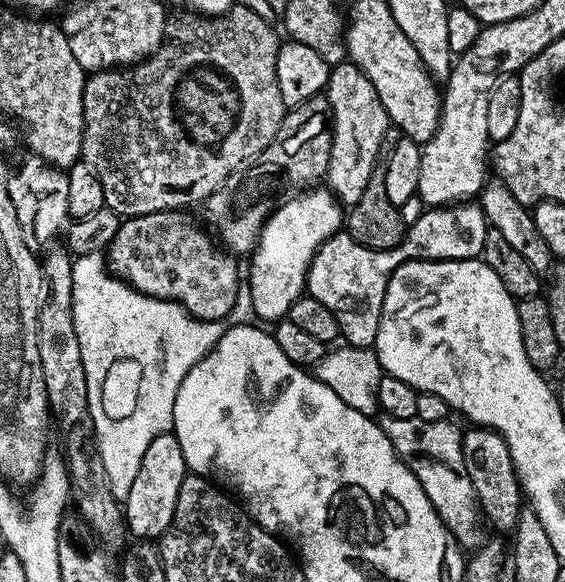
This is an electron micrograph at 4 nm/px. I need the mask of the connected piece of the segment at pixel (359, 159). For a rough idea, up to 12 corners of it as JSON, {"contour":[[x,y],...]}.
{"contour":[[356,63],[334,64],[325,94],[325,183],[361,201],[392,121]]}

